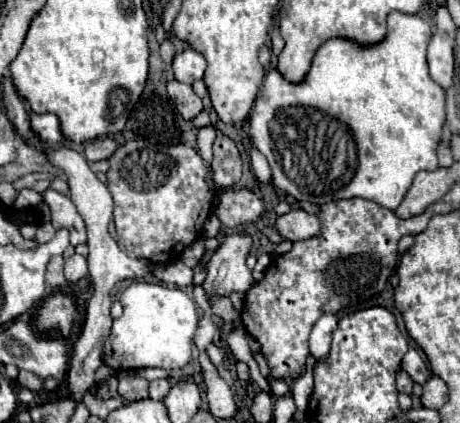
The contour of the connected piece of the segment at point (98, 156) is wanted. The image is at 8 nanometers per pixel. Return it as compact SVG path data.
M97 138L85 144L85 160L87 162L97 162L97 160L107 160L109 154L117 150L117 142L113 138Z

